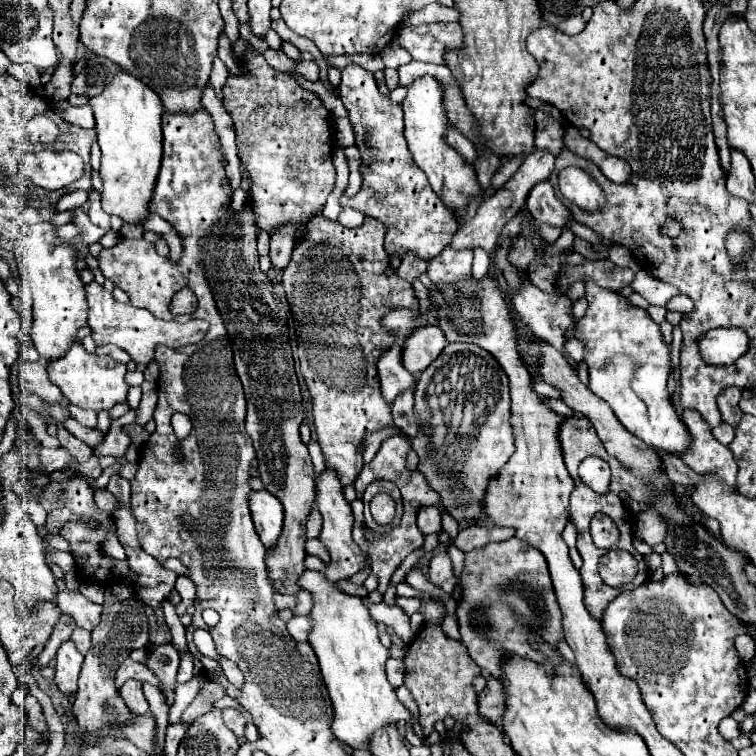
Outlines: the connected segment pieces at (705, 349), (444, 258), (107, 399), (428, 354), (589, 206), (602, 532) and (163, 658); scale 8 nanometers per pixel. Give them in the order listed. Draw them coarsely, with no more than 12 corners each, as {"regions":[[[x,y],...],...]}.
{"regions":[[[717,327],[697,347],[707,365],[733,365],[749,349],[739,327]],[[445,247],[429,261],[435,283],[467,283],[473,251]],[[77,341],[47,363],[81,409],[125,401],[127,367]],[[421,327],[405,341],[403,365],[421,373],[445,349],[441,327]],[[579,167],[559,173],[559,191],[583,211],[607,205],[601,185]],[[601,513],[591,519],[590,534],[607,550],[619,537],[615,523]],[[171,643],[153,645],[143,661],[173,705],[179,655]]]}

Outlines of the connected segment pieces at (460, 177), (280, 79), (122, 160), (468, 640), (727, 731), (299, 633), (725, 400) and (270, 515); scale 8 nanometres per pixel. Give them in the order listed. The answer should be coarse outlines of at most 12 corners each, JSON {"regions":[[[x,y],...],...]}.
{"regions":[[[433,75],[407,87],[405,139],[453,211],[479,195],[475,169],[445,141]],[[289,73],[221,91],[257,225],[305,223],[335,185],[329,111]],[[119,69],[89,99],[101,205],[139,223],[161,167],[163,103]],[[517,537],[465,553],[461,641],[501,679],[559,655],[561,609],[541,551]],[[733,717],[719,723],[719,733],[725,739],[735,739],[739,723]],[[293,617],[287,631],[297,641],[307,641],[311,621]],[[727,387],[717,397],[723,421],[737,427],[743,389]],[[251,491],[249,509],[265,547],[283,529],[283,507],[269,491]]]}

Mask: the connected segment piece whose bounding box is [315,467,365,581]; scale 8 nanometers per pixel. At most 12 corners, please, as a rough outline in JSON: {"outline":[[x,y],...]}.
{"outline":[[319,473],[319,541],[331,555],[329,581],[365,567],[352,538],[353,513],[339,475]]}

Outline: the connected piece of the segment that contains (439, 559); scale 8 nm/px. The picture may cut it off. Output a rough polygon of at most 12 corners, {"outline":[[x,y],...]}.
{"outline":[[447,551],[431,557],[429,579],[445,593],[455,589],[453,563]]}

